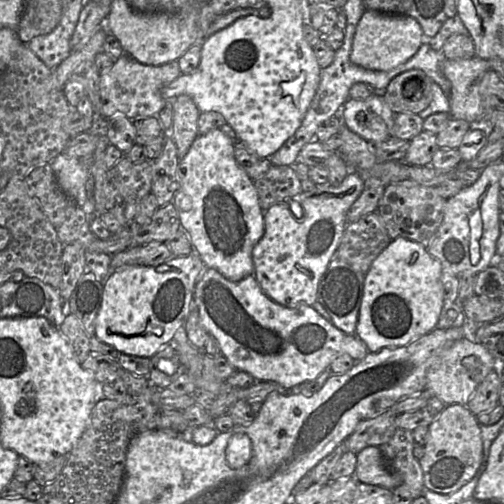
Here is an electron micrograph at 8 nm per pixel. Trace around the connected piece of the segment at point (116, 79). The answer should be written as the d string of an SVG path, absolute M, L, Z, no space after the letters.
M127 54L122 55L108 71L100 74L100 115L104 118L125 115L133 121L157 115L166 104L162 88L181 74L178 60L153 66L142 64Z

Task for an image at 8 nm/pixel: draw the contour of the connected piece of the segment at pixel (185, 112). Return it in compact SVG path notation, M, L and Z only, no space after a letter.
M184 94L177 96L172 101L172 105L171 137L176 146L178 158L182 159L199 135L198 118L201 112L192 98Z

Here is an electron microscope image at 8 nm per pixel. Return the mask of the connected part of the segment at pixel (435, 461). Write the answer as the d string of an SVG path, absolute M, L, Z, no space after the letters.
M446 405L429 425L424 450L419 463L425 489L449 494L459 490L473 478L482 461L483 443L480 424L467 405Z

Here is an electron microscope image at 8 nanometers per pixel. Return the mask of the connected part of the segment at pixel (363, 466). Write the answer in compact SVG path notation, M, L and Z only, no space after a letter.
M367 446L356 454L355 478L360 483L393 490L401 484L400 477L386 465L378 446Z

